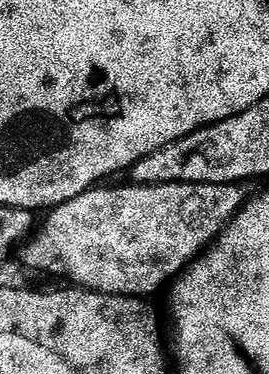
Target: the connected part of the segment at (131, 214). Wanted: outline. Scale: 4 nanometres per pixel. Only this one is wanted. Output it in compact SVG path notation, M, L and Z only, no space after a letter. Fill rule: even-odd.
M127 183L120 185L117 189L104 189L108 187L93 187L70 199L66 203L57 205L55 209L43 218L42 224L35 230L34 236L23 246L24 265L28 269L41 269L44 273L49 273L52 277L69 277L73 286L82 289L91 289L94 293L109 293L119 297L138 297L141 299L151 298L151 293L156 293L160 288L171 286L176 278L203 254L215 242L216 238L224 232L224 228L234 220L236 214L244 208L246 195L240 189L239 184L230 185L195 185L194 183L170 183L169 185L138 185Z

